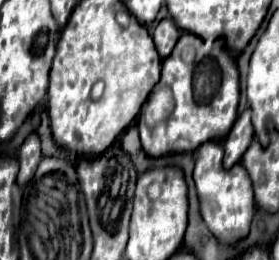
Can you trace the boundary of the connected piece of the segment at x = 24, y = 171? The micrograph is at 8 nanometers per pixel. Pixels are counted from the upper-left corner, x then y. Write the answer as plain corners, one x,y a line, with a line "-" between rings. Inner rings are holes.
31,133
25,143
19,149
19,175
17,175
17,183
23,187
35,173
37,165
41,161
41,139
37,133

